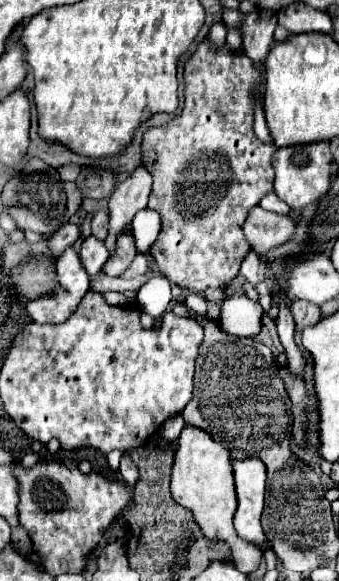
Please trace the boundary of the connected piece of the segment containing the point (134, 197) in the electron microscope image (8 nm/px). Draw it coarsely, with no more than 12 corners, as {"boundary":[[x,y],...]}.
{"boundary":[[136,170],[108,200],[112,254],[118,236],[148,204],[152,178]]}

